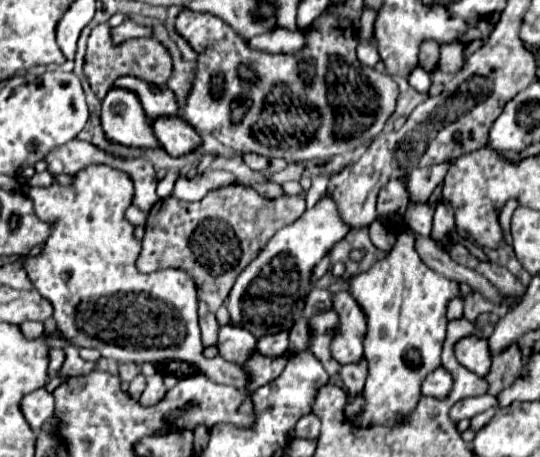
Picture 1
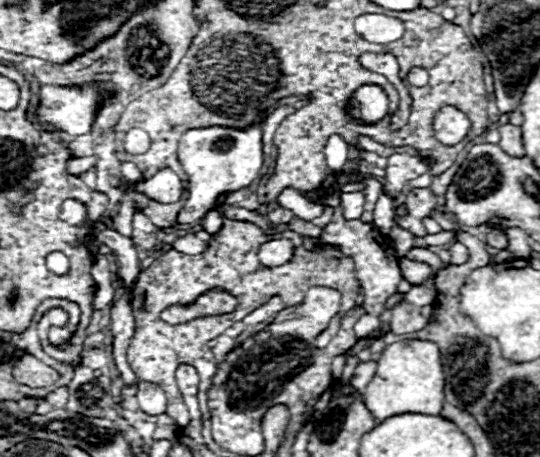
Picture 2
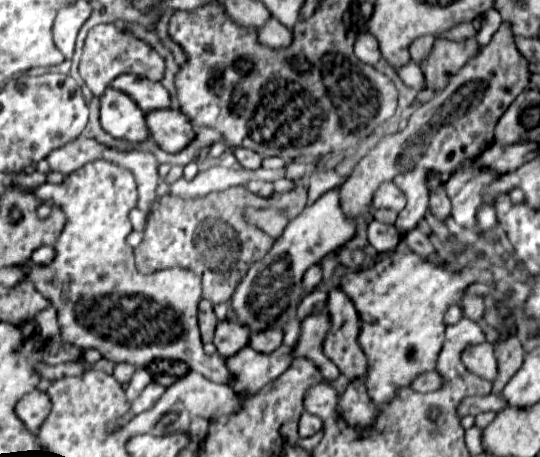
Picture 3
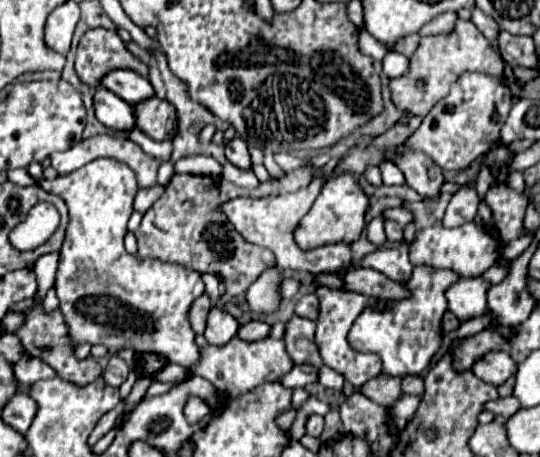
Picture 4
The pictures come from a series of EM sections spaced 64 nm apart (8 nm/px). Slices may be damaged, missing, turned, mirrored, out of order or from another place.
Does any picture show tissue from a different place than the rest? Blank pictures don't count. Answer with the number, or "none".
2

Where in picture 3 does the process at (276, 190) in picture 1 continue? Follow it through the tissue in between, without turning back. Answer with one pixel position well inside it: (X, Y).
(265, 189)

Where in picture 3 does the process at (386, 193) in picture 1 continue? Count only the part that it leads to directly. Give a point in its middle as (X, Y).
(388, 196)

